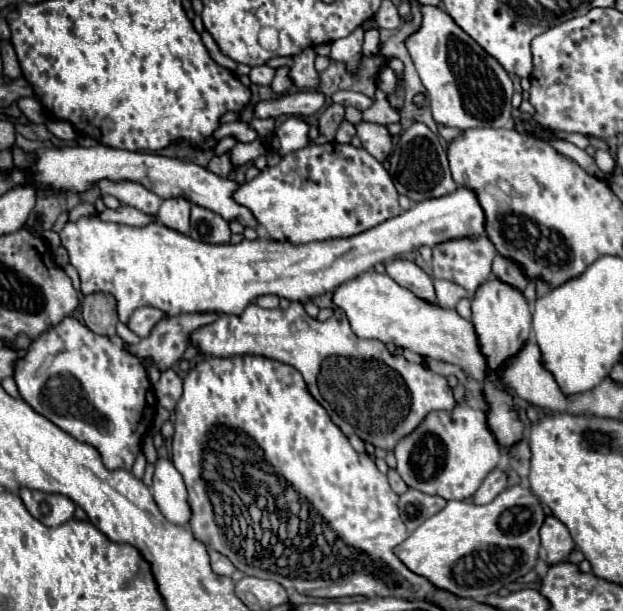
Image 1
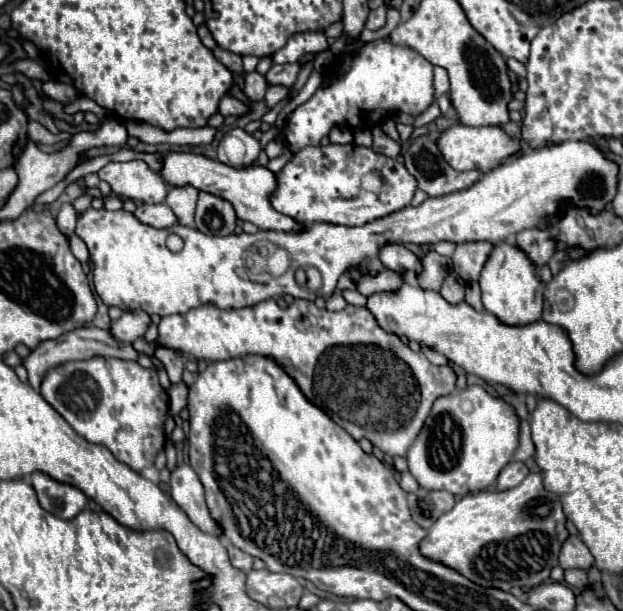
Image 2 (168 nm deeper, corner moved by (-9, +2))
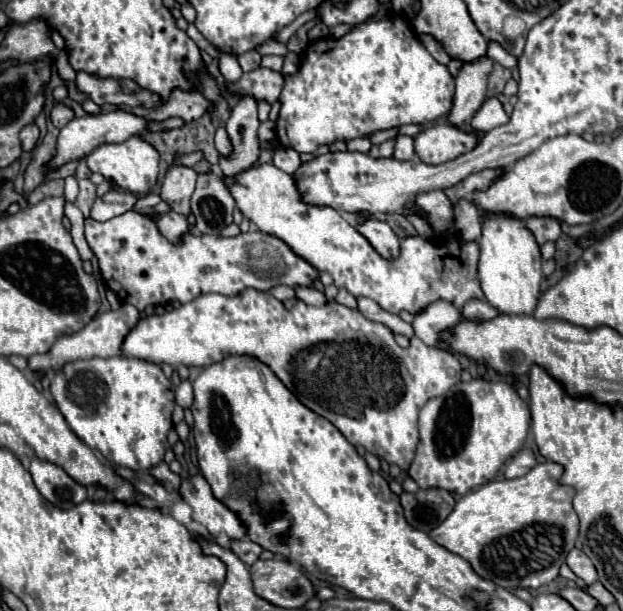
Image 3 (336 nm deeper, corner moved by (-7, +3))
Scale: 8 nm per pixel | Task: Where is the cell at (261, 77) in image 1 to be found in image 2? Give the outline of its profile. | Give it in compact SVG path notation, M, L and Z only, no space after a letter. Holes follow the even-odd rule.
M253 71L253 73L247 73L245 77L245 95L251 99L251 101L259 101L265 97L265 91L267 91L269 83L265 79L265 75Z

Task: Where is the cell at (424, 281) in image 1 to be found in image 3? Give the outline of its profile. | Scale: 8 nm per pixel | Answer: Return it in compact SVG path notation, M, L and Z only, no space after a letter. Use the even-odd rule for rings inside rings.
M363 212L361 222L357 224L357 230L371 242L371 246L383 256L383 258L397 258L399 254L399 238L389 228L385 220L379 220L373 214Z

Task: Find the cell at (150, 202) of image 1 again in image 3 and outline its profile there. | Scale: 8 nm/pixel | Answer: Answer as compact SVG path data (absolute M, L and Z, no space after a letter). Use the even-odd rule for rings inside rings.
M131 136L127 142L121 144L101 144L91 154L87 154L85 160L91 172L103 174L107 180L111 180L123 190L129 190L133 194L147 194L155 188L159 152L141 136Z

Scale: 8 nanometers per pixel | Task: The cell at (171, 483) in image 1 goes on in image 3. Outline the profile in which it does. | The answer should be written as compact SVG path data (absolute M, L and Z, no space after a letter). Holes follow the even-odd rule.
M201 474L185 480L185 486L181 486L181 496L193 508L193 520L201 522L211 534L227 532L233 540L247 534L247 528L239 516L213 496L209 482Z

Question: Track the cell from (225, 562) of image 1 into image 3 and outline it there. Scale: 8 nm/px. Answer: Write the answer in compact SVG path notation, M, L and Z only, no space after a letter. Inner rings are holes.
M241 538L241 540L233 540L231 542L231 550L239 556L239 560L243 560L247 566L251 566L253 562L259 560L259 554L263 552L263 548L255 542L251 542L249 538Z

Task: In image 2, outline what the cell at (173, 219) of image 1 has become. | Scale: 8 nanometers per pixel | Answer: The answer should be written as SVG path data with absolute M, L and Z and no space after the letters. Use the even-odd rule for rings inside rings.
M171 187L167 193L165 203L171 207L171 211L177 215L177 221L181 225L193 225L195 205L197 205L197 189L193 187Z

